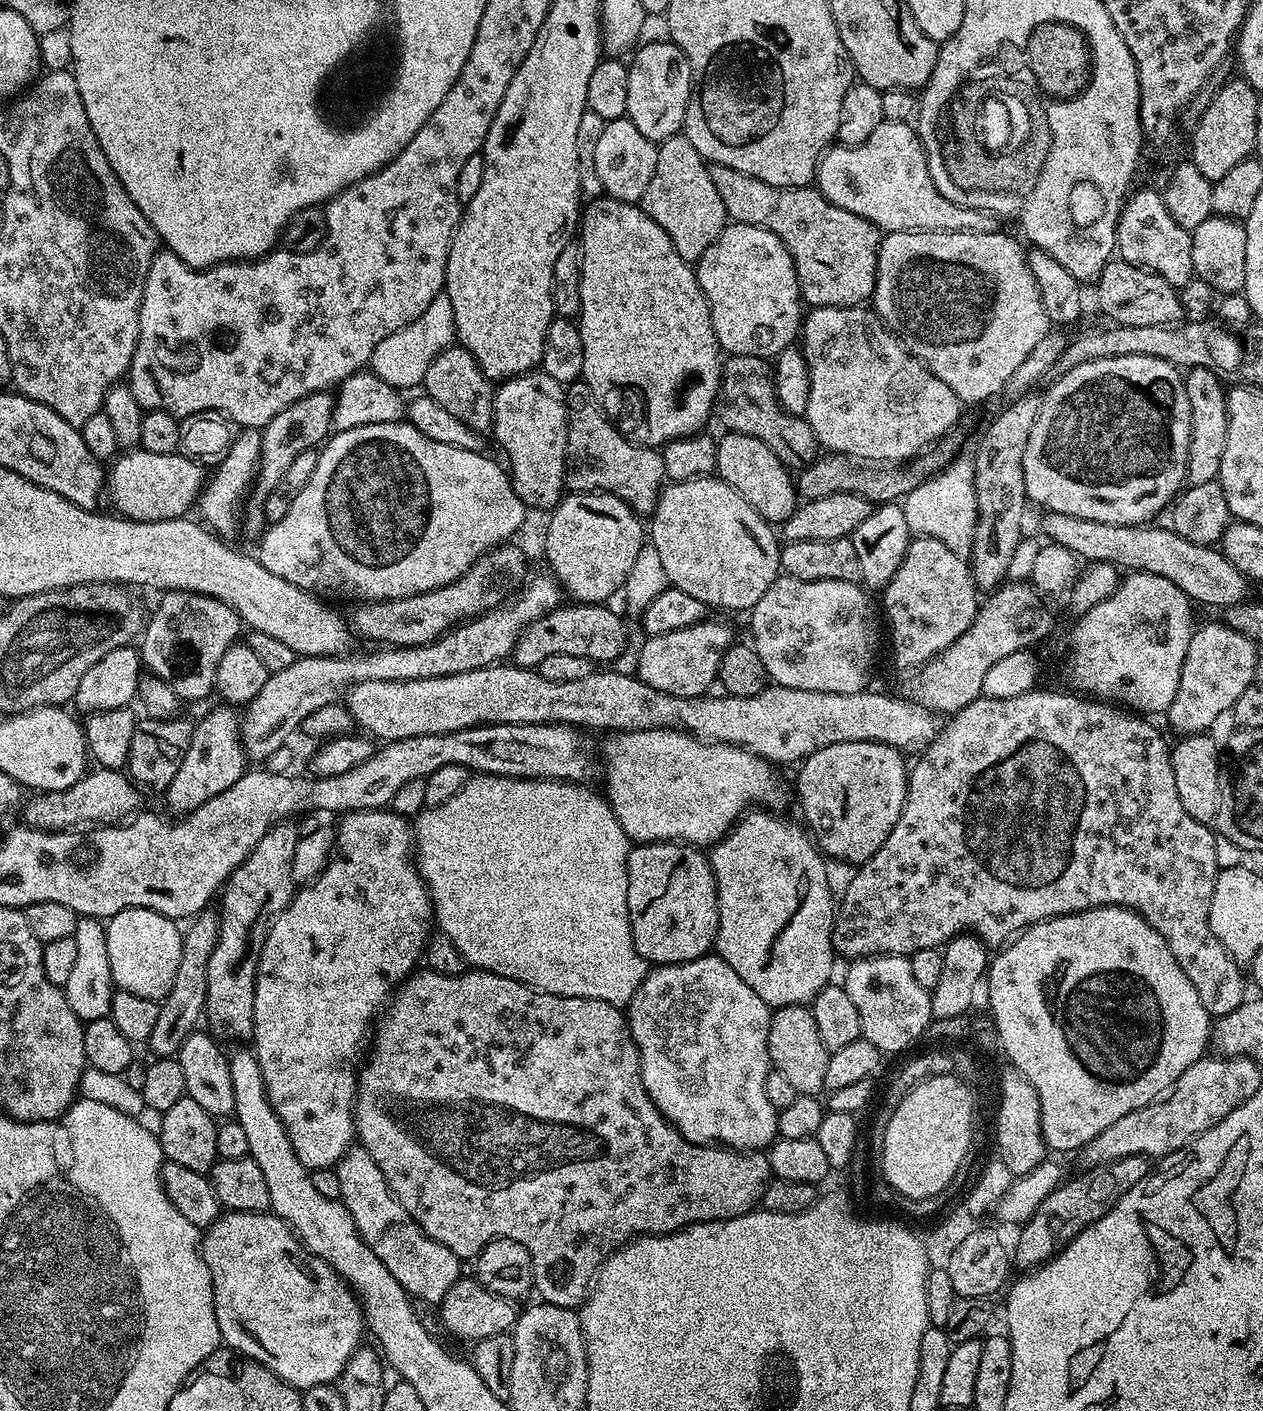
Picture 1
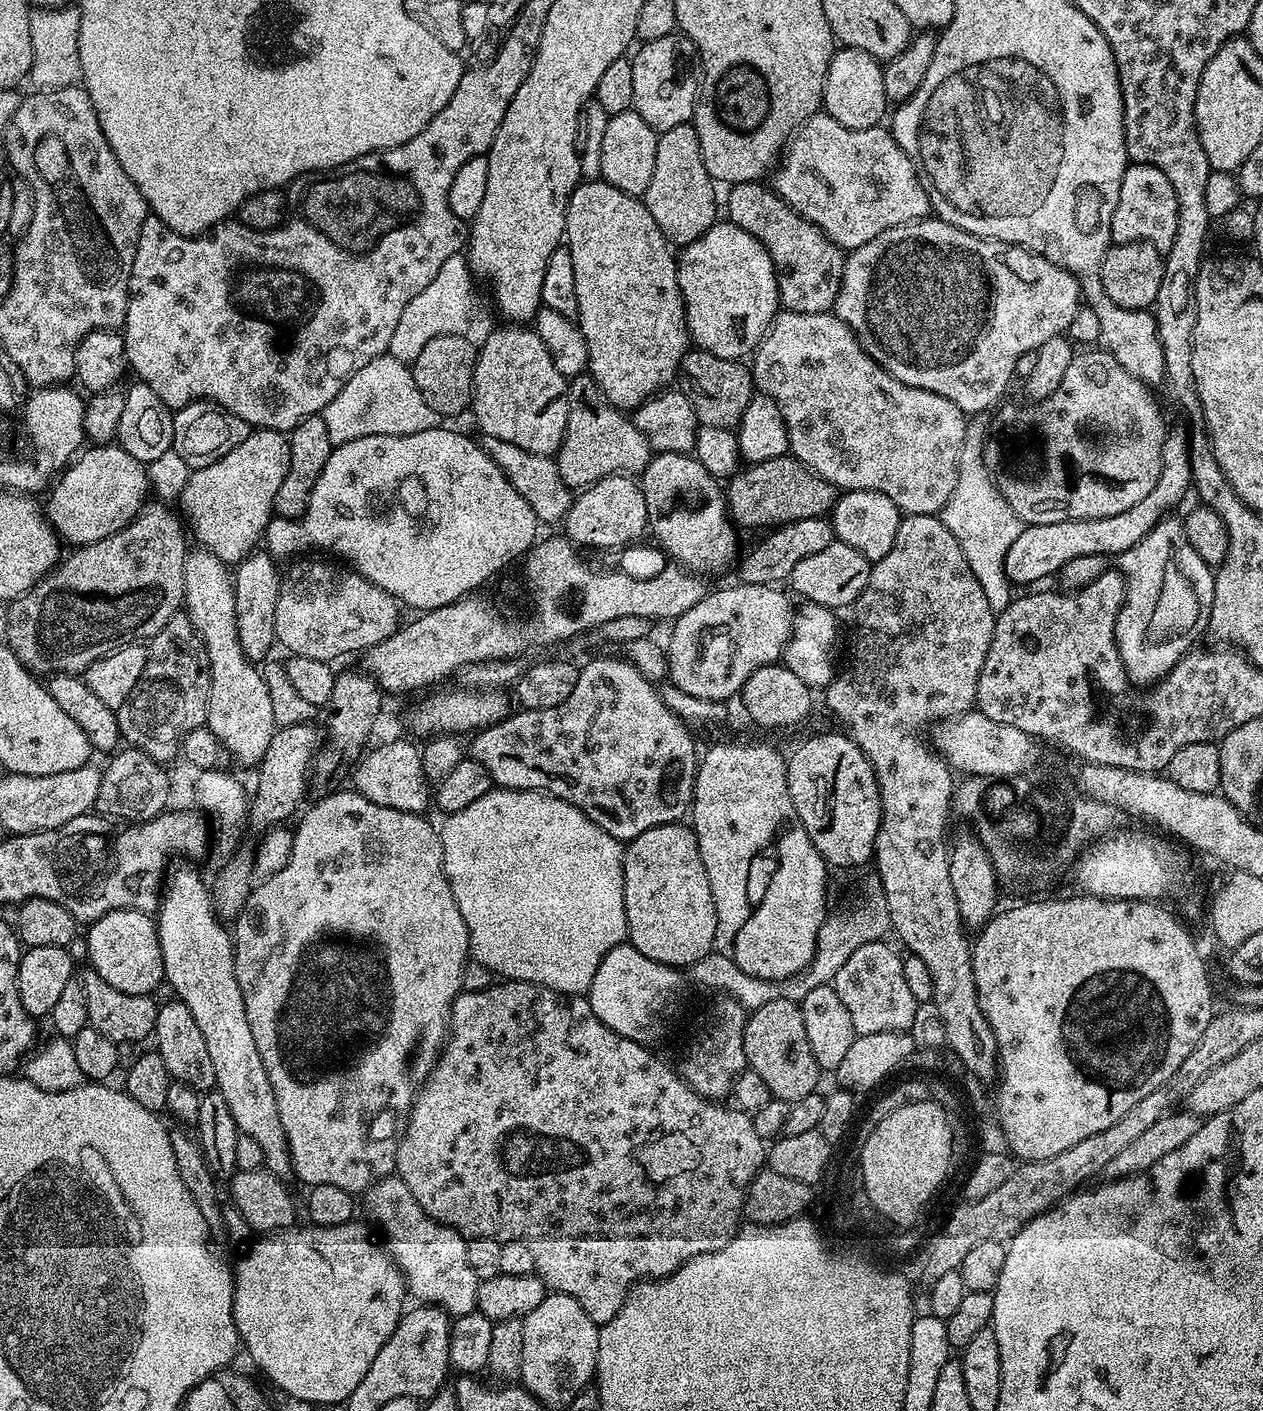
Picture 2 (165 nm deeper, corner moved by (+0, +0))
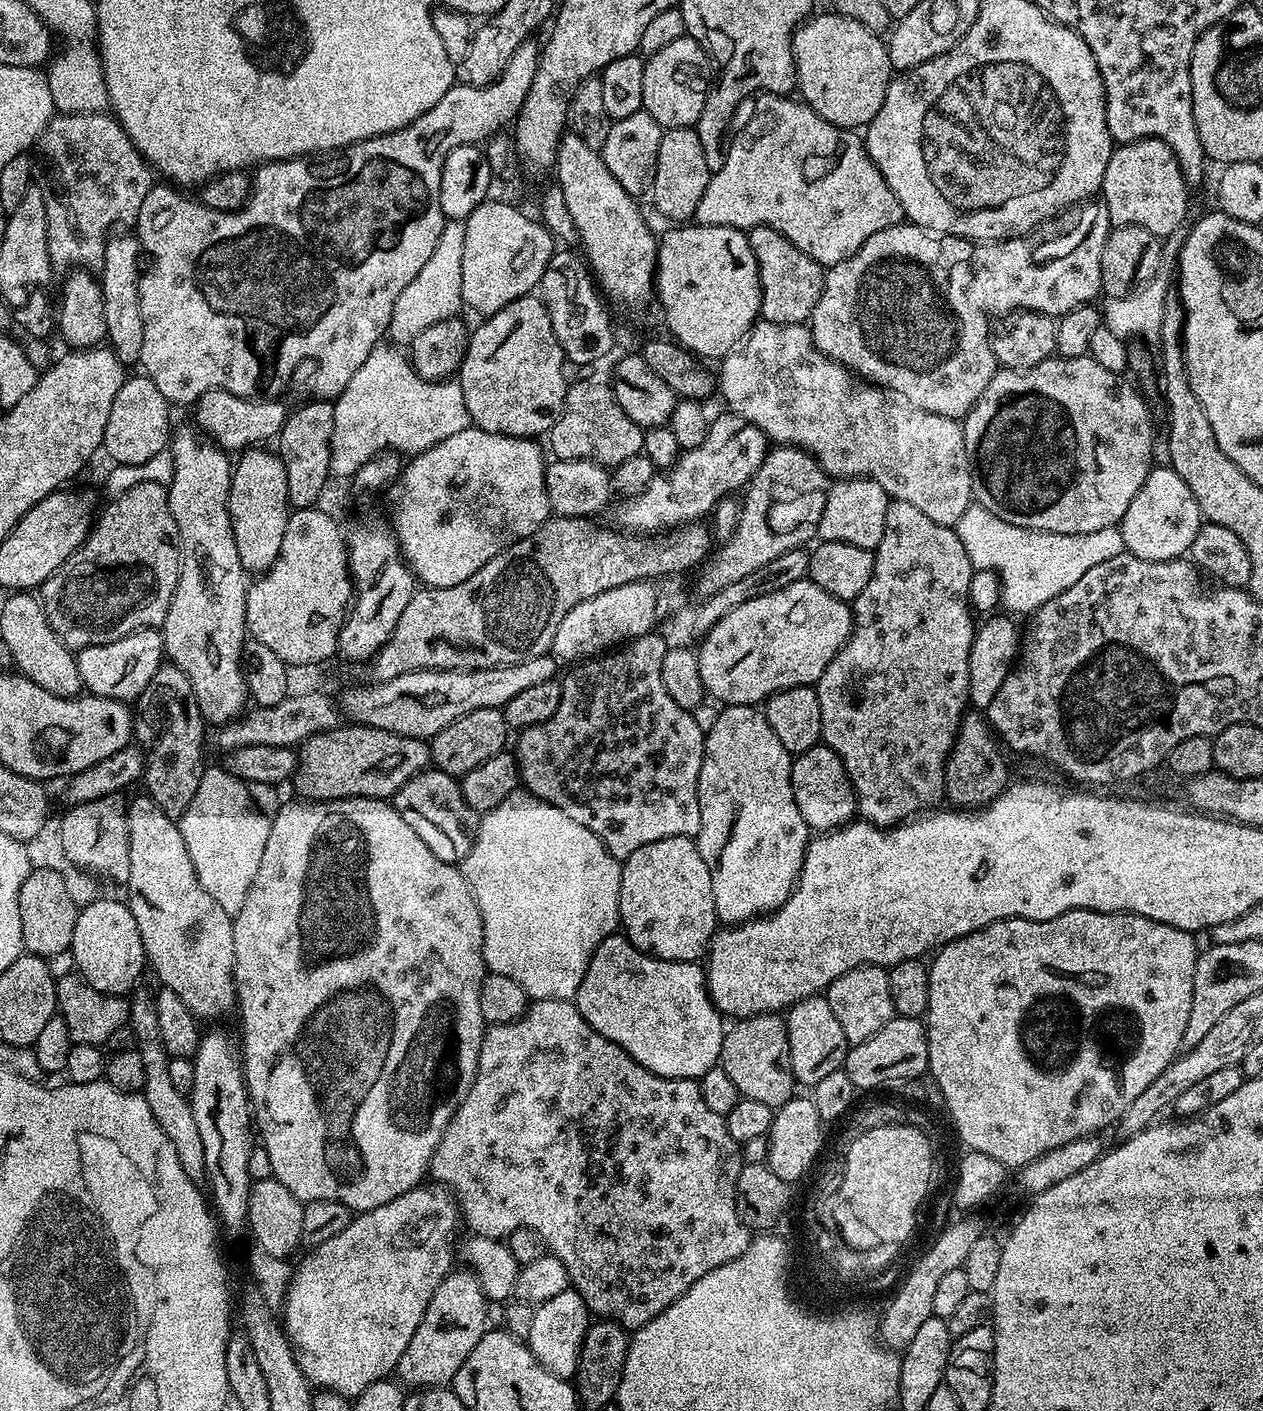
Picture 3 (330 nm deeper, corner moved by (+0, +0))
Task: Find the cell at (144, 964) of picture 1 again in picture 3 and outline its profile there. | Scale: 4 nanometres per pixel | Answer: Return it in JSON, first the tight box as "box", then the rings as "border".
{"box":[71,899,146,997],"border":[[[123,899],[92,900],[77,911],[71,956],[76,963],[75,971],[87,984],[94,986],[94,990],[127,997],[137,987],[135,984],[144,968],[146,972],[146,957],[142,934],[138,934],[138,922],[134,922],[134,914]]]}

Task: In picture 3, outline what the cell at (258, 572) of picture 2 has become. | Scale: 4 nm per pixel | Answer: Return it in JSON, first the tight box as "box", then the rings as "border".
{"box":[228,446,290,574],"border":[[[253,446],[239,453],[232,469],[228,513],[234,530],[234,543],[238,546],[238,558],[242,558],[244,571],[263,574],[272,567],[278,550],[282,550],[282,534],[286,534],[286,522],[290,515],[286,490],[286,466],[275,451],[267,452],[264,446]]]}

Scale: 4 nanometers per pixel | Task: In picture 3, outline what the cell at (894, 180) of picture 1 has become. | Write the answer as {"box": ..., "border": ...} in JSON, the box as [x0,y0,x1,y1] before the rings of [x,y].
{"box":[694,94,905,266],"border":[[[760,94],[755,97],[757,112],[749,118],[748,125],[733,140],[731,137],[726,148],[724,165],[709,175],[706,194],[702,194],[702,202],[698,202],[694,220],[697,225],[708,228],[739,228],[741,230],[757,228],[765,224],[778,230],[778,234],[782,234],[790,242],[794,242],[794,246],[798,246],[798,250],[802,250],[802,254],[810,254],[810,258],[814,258],[822,266],[831,266],[850,258],[869,238],[878,234],[878,230],[886,230],[891,224],[901,223],[905,219],[905,215],[894,190],[890,190],[890,186],[886,186],[886,178],[882,178],[878,166],[874,166],[868,153],[868,147],[864,145],[864,136],[851,128],[839,128],[837,124],[826,122],[826,118],[818,115],[813,108],[809,108],[799,99],[796,99],[797,101],[792,99],[788,96],[771,94]]]}

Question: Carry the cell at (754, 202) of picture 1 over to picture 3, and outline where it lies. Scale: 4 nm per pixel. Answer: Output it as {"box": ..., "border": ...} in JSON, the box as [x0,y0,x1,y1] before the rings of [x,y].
{"box":[746,224,825,324],"border":[[[763,224],[757,228],[747,229],[746,235],[748,237],[748,251],[754,254],[756,259],[756,278],[758,281],[758,312],[763,319],[774,322],[775,324],[804,324],[805,322],[811,321],[812,311],[814,306],[818,306],[818,298],[822,294],[822,286],[824,285],[824,274],[825,269],[820,263],[814,258],[810,258],[810,254],[802,254],[802,250],[798,250],[798,246],[794,246],[794,242],[787,240],[782,234],[778,234],[778,230],[774,230],[770,226]]]}

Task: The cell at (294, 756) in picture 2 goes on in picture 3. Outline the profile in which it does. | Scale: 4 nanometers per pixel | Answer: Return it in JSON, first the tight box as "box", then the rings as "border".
{"box":[292,724,430,799],"border":[[[350,724],[320,732],[299,747],[292,786],[303,799],[391,799],[404,783],[430,764],[430,748],[423,739],[399,736],[368,725]]]}

